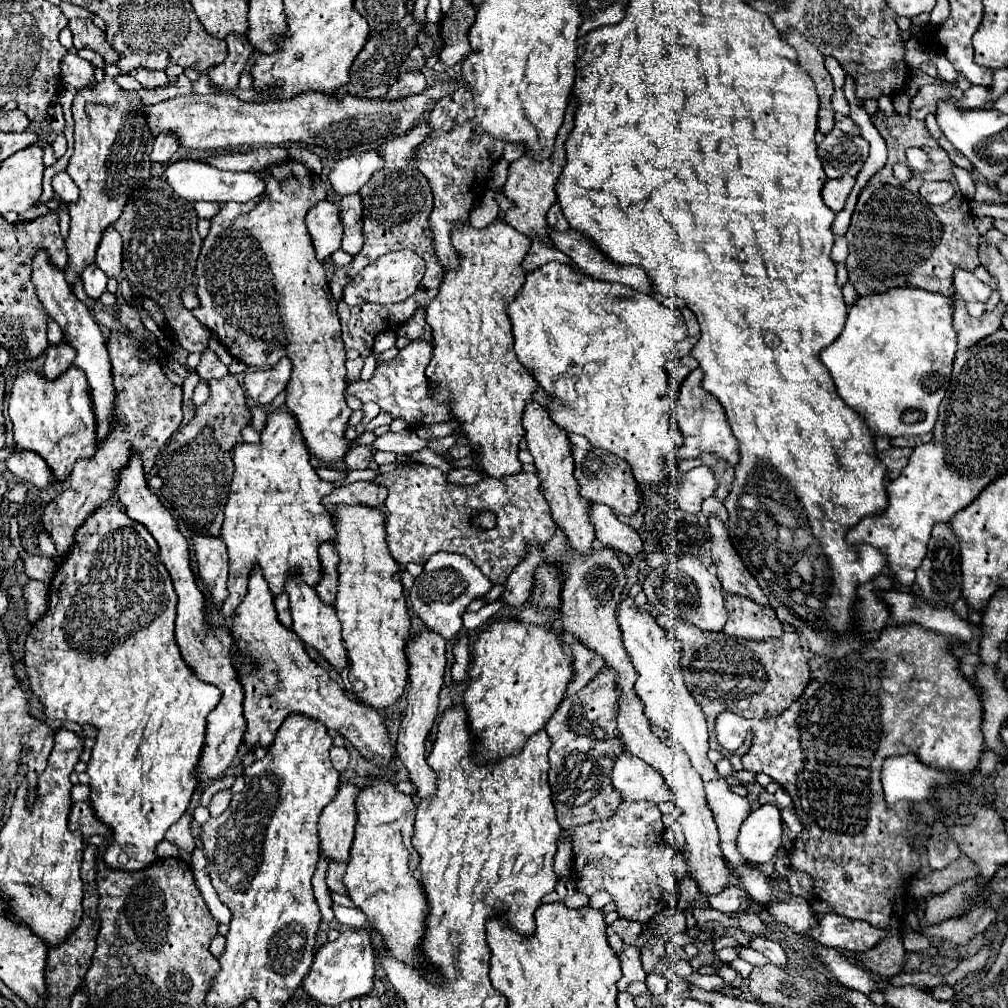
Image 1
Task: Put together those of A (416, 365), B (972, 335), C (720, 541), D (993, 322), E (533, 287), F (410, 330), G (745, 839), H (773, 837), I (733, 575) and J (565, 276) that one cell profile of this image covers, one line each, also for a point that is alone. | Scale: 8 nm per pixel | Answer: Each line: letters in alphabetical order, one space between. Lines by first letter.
A
B D
C I
E J
F
G H

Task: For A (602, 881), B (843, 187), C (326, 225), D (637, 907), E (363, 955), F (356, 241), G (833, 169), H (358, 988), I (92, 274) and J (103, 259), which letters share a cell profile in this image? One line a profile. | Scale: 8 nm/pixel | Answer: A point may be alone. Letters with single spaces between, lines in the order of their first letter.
A D
B
C
E H
F
G
I
J

